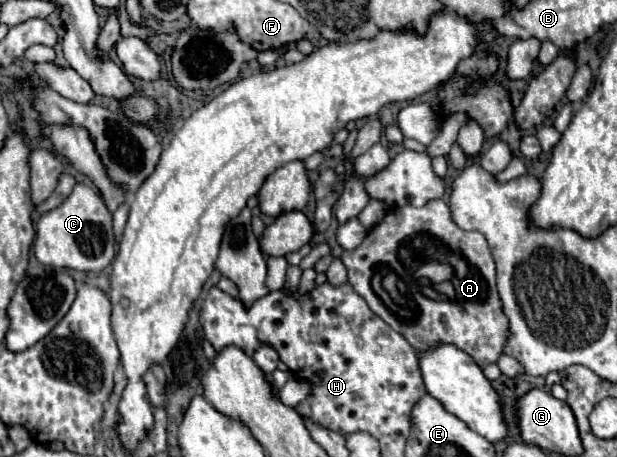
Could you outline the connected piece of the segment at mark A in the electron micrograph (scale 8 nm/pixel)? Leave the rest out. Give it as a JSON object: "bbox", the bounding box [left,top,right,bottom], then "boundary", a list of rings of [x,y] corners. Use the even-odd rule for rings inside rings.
{"bbox":[340,200,508,368],"boundary":[[[442,200],[426,202],[420,208],[410,204],[392,208],[386,218],[366,234],[364,242],[358,248],[344,250],[340,258],[348,270],[348,284],[354,288],[354,292],[366,300],[376,316],[380,316],[388,326],[400,332],[412,344],[412,348],[422,350],[440,342],[450,342],[470,354],[480,368],[496,362],[502,354],[504,342],[508,338],[508,318],[504,316],[498,298],[496,270],[486,238],[480,232],[464,232],[462,228],[458,228],[450,216],[450,208]],[[404,244],[406,258],[418,262],[404,262]],[[424,254],[430,256],[428,262],[434,264],[450,262],[450,270],[448,266],[442,266],[438,268],[440,274],[434,276],[424,262]]]}

